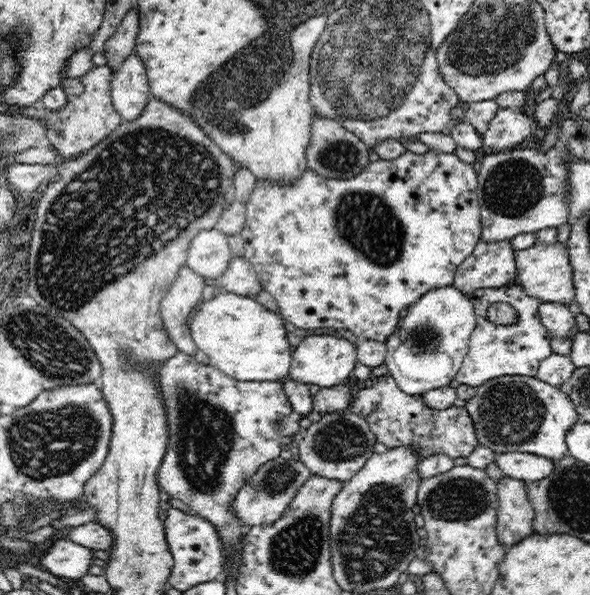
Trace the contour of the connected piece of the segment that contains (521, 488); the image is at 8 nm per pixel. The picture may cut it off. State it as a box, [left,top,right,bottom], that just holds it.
[497,476,534,549]

